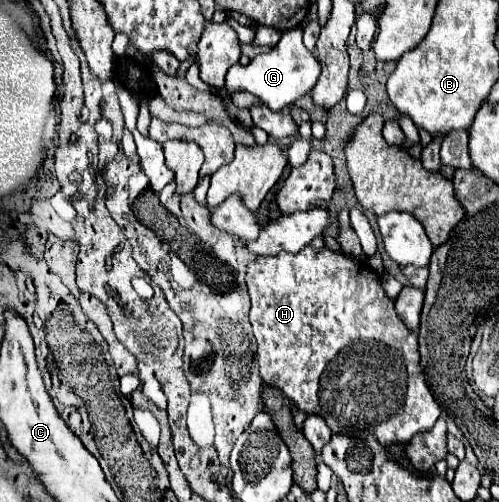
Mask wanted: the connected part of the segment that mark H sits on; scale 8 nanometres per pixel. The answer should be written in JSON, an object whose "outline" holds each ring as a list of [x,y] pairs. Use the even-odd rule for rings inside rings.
{"outline":[[[305,247],[303,251],[299,251],[297,255],[293,253],[279,253],[275,257],[257,257],[255,261],[249,263],[247,267],[247,287],[249,287],[249,297],[251,297],[251,311],[249,311],[249,319],[253,325],[253,335],[257,339],[259,351],[257,351],[257,359],[259,359],[259,369],[261,369],[261,377],[267,385],[281,389],[295,405],[299,411],[303,411],[305,415],[319,415],[323,417],[323,421],[327,423],[327,427],[333,433],[343,433],[343,435],[351,435],[355,431],[371,431],[375,435],[375,439],[379,441],[379,445],[383,447],[391,447],[391,445],[407,445],[415,435],[429,431],[435,421],[441,417],[441,407],[435,401],[435,397],[431,395],[427,383],[425,383],[425,375],[419,367],[419,351],[417,351],[417,333],[409,331],[405,327],[405,323],[397,317],[393,301],[385,295],[379,275],[371,269],[365,267],[365,263],[357,263],[347,255],[341,253],[333,253],[327,247],[323,251],[315,251],[313,247]]]}

